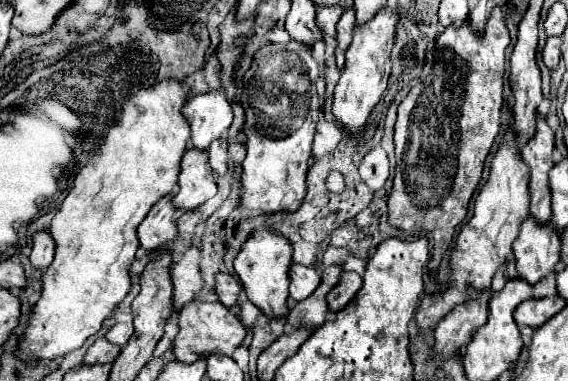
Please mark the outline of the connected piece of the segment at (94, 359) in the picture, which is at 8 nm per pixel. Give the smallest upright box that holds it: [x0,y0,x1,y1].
[83,339,121,365]

